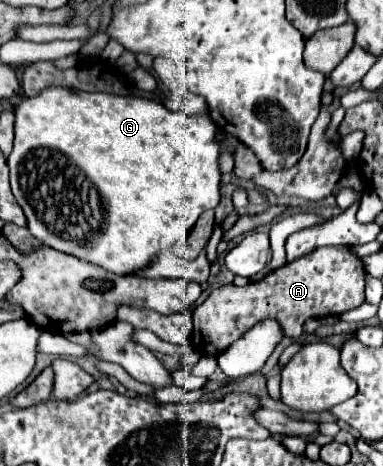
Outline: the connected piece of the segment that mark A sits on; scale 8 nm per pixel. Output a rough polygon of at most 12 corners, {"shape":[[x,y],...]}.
{"shape":[[317,247],[193,311],[191,345],[217,357],[259,321],[289,339],[365,301],[349,247]]}

